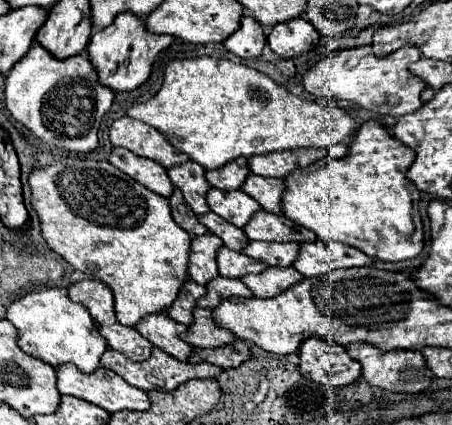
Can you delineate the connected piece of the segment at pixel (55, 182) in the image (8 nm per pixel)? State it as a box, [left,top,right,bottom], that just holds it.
[29,157,191,327]

